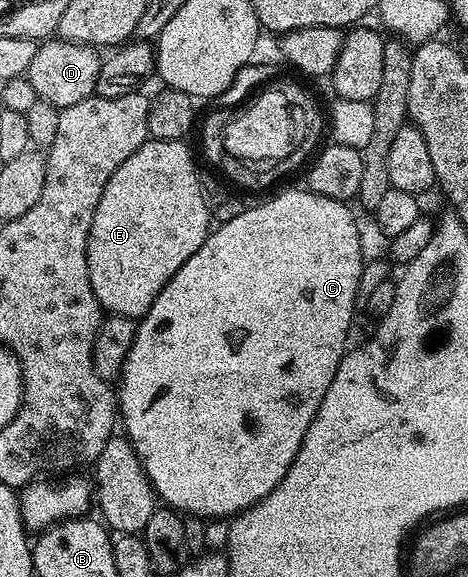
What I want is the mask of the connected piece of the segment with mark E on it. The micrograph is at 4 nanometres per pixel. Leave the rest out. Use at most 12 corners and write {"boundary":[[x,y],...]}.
{"boundary":[[184,139],[145,141],[87,238],[106,313],[140,318],[203,246]]}

